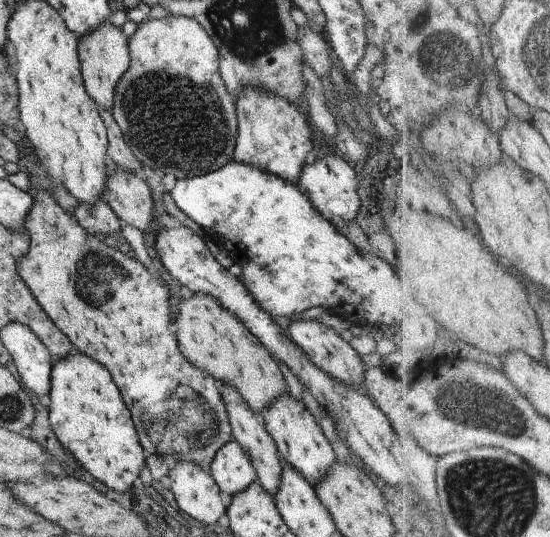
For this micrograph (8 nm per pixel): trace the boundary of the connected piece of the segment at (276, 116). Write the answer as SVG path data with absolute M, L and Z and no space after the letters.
M251 87L239 93L234 105L237 131L232 159L237 163L261 168L291 185L297 185L307 152L313 149L305 115L299 113L289 101L283 101L283 97L275 97Z

